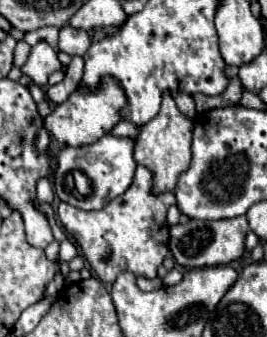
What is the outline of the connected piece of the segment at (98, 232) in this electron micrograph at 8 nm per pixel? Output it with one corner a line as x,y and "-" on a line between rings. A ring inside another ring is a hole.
137,167
131,187
99,211
83,211
73,205
59,203
57,215
63,227
75,237
91,269
105,283
113,283
115,275
123,271
131,271
145,279
155,279
157,267
163,263
165,257
171,257
171,251
167,247
169,225
165,221
165,215
167,209
175,205
175,197
171,193
155,197
149,193
149,189
151,171
147,171
145,167

